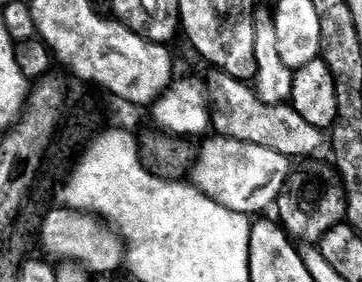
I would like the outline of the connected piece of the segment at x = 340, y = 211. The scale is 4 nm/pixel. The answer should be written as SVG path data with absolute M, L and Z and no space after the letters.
M306 162L303 168L295 167L291 171L286 187L278 194L276 201L276 209L278 208L277 219L283 228L295 241L298 242L318 242L321 241L324 234L328 234L328 230L332 230L336 225L346 220L346 189L342 182L342 177L329 163L326 164L310 164L314 162Z

